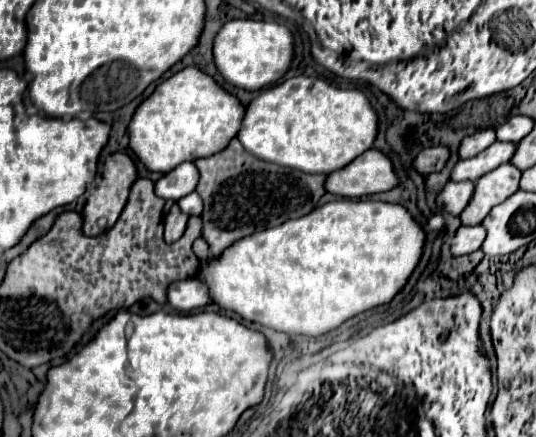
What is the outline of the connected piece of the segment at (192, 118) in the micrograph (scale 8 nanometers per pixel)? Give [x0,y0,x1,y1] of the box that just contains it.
[130,67,246,173]

